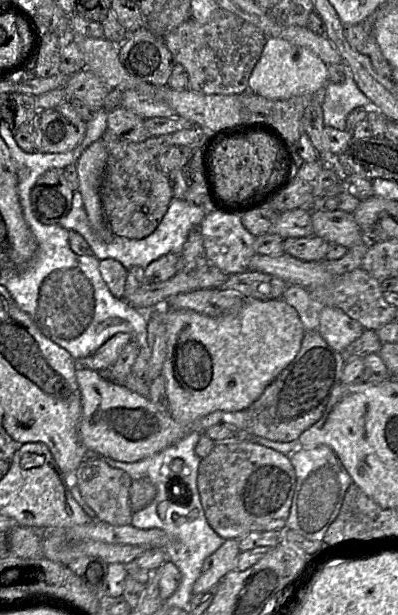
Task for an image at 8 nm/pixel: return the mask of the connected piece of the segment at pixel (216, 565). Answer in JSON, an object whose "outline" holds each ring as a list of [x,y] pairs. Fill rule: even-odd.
{"outline":[[[226,539],[205,559],[200,575],[193,585],[192,595],[215,588],[227,573],[235,569],[240,552],[238,540]]]}

